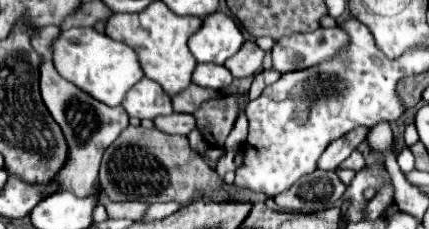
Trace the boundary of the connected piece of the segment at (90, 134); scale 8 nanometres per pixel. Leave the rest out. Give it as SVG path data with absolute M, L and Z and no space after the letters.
M45 26L45 28L39 28L33 38L35 50L39 54L43 54L43 58L45 58L41 64L41 96L43 96L47 110L51 112L53 120L61 126L63 136L67 140L67 148L69 148L69 158L63 164L63 170L57 172L57 176L55 176L55 182L57 182L55 192L67 190L67 192L77 194L77 198L91 198L91 196L99 194L97 186L99 186L101 156L103 156L105 148L109 148L109 144L113 144L113 140L117 140L119 132L123 132L129 126L129 116L123 106L111 108L111 106L91 98L89 94L79 90L75 84L63 80L57 74L57 70L53 68L53 62L51 62L51 42L55 36L59 36L59 28Z

